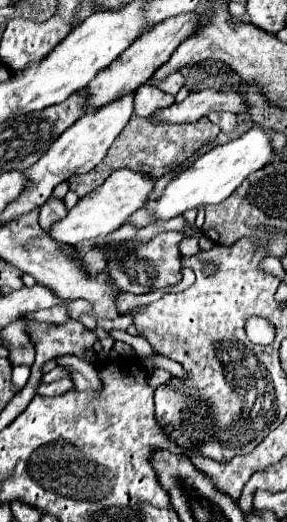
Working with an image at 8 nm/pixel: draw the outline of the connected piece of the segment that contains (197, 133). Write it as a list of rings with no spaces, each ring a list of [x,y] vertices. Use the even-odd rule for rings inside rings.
[[[133,115],[131,123],[127,123],[127,127],[119,133],[119,139],[115,139],[115,143],[111,145],[111,151],[105,155],[103,163],[99,163],[99,167],[95,167],[93,171],[89,171],[85,175],[73,175],[73,179],[67,181],[69,189],[75,191],[79,197],[85,197],[93,189],[97,189],[113,169],[121,169],[121,167],[141,171],[141,173],[147,173],[147,175],[153,175],[155,179],[159,179],[165,173],[177,169],[197,149],[201,149],[205,143],[213,141],[217,135],[219,135],[219,127],[215,123],[211,123],[207,117],[199,119],[197,123],[189,123],[189,125],[185,125],[185,123],[183,125],[153,125],[145,117]],[[143,143],[147,145],[147,149],[141,149]]]

